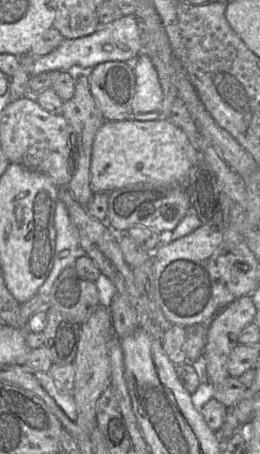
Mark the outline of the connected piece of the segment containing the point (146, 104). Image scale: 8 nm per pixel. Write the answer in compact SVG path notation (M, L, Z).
M144 53L139 55L135 65L136 91L132 103L132 120L156 121L164 118L159 112L164 94L158 72L151 58Z

